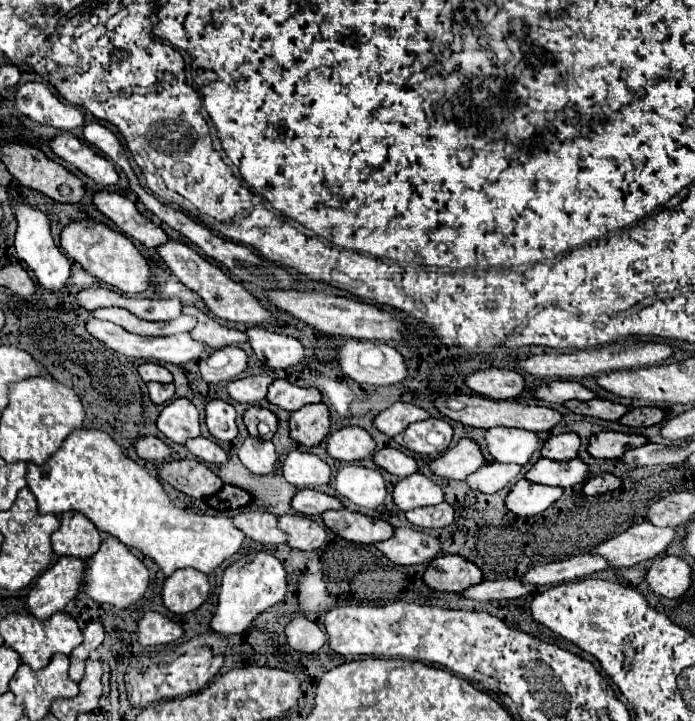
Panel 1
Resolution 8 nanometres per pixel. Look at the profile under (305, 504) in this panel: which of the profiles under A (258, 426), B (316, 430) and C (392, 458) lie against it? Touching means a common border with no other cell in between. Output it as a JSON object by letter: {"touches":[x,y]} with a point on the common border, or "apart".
{"A":"apart","B":"apart","C":"apart"}

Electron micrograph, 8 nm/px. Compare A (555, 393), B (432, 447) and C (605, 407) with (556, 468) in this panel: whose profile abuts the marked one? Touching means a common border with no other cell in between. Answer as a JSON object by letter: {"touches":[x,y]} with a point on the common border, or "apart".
{"A":"apart","B":"apart","C":"apart"}

